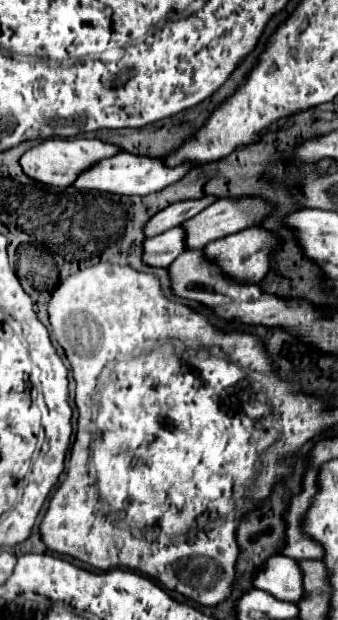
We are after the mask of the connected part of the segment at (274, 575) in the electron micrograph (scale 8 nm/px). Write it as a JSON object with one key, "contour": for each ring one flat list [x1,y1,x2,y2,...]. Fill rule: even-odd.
{"contour":[[273,555,261,565,253,579,255,589,267,591,269,595,297,603,303,597,303,575,295,559,285,555]]}

